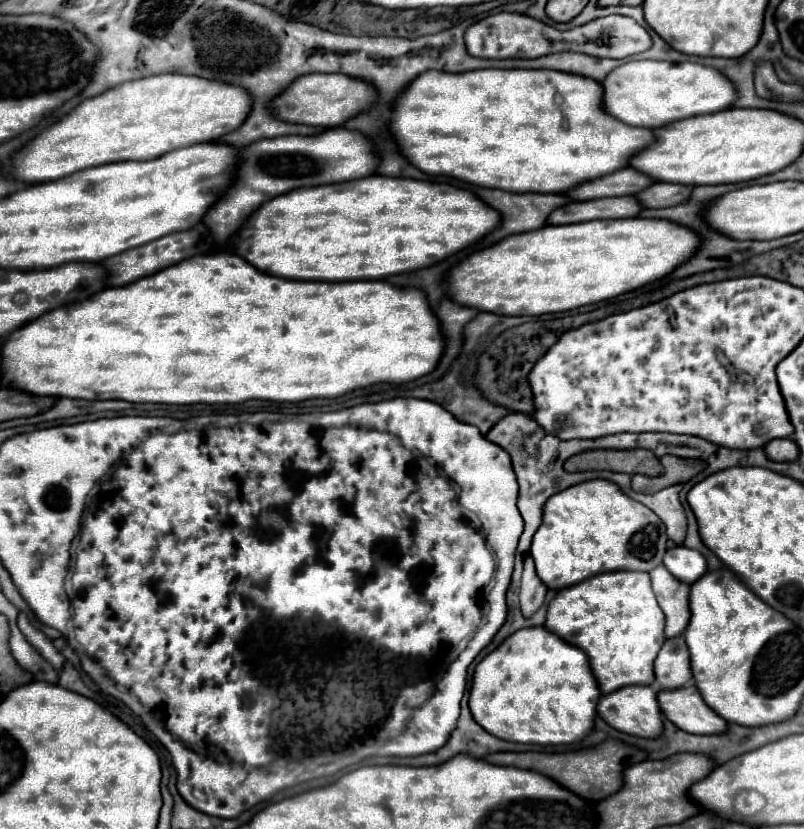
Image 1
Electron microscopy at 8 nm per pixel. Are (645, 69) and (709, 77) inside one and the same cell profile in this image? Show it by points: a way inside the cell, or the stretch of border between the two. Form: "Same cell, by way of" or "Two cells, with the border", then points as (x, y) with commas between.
Same cell, by way of (679, 74), (702, 74)

